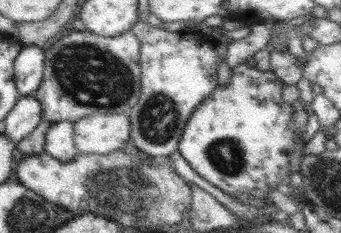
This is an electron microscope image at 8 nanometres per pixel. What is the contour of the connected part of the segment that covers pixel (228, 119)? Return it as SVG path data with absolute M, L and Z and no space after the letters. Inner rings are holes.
M247 63L231 68L230 82L217 85L216 89L204 98L188 117L184 132L178 143L178 152L190 166L208 182L224 190L236 198L238 193L250 192L254 189L265 190L278 188L280 182L288 184L291 170L290 153L299 143L306 143L303 134L296 134L292 111L294 106L282 99L281 93L284 83L280 81L272 70L258 70Z

